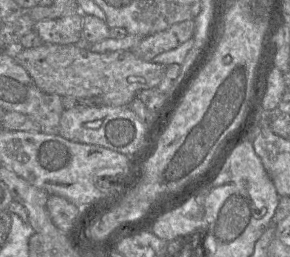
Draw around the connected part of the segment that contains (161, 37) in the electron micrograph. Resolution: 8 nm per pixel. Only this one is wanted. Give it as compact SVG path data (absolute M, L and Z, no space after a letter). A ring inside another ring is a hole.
M194 20L175 23L163 31L145 36L131 51L142 60L152 61L156 55L174 49L190 39L194 28Z

